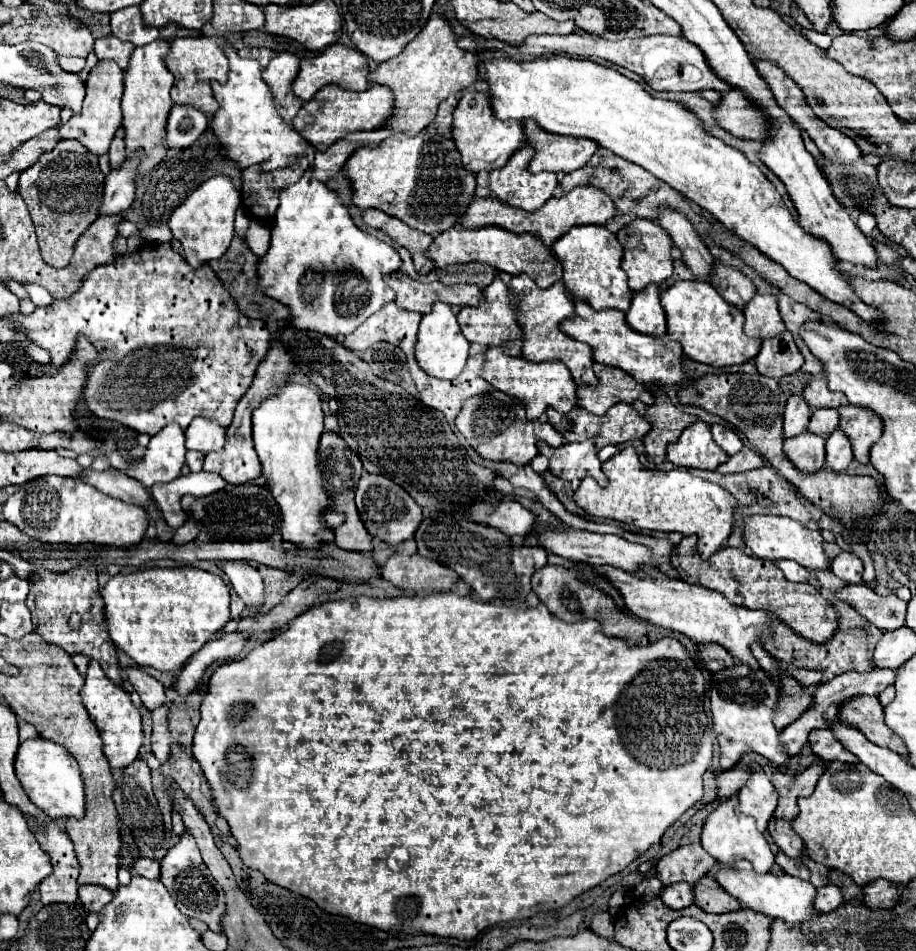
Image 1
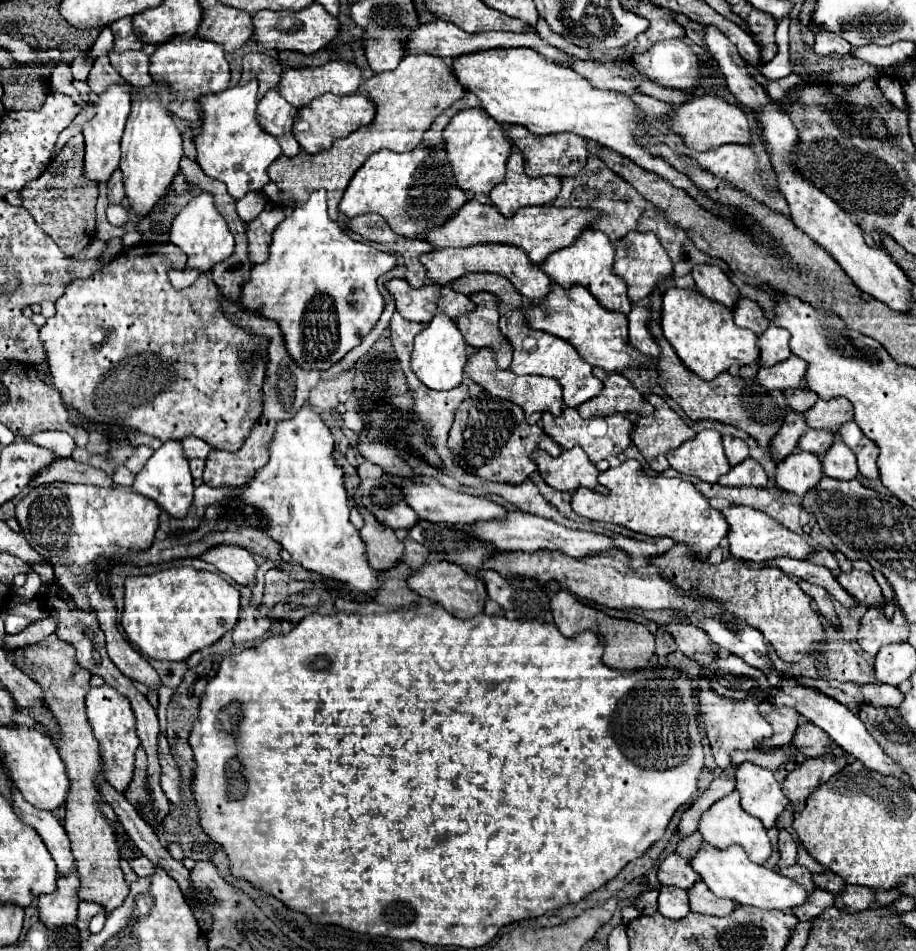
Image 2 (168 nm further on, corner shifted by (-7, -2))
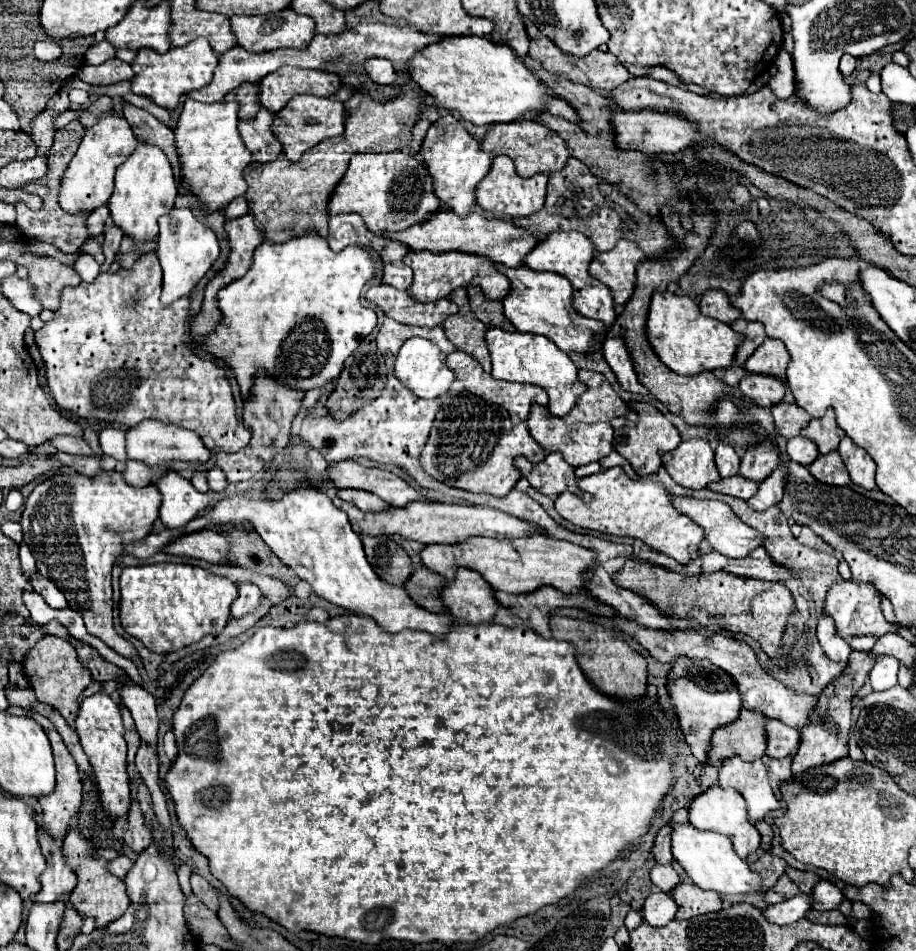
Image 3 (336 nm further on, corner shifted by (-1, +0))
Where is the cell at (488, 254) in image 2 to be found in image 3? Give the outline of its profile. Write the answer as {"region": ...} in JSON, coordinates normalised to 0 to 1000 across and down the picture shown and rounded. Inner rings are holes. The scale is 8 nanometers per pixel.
{"region":[[[448,263],[441,271],[441,275],[452,284],[452,297],[448,301],[448,309],[456,313],[456,318],[472,318],[480,313],[489,313],[489,309],[496,303],[509,301],[509,299],[520,299],[526,303],[531,313],[548,315],[557,307],[557,294],[541,284],[541,278],[524,267],[511,267],[511,265],[463,265],[463,263]]]}

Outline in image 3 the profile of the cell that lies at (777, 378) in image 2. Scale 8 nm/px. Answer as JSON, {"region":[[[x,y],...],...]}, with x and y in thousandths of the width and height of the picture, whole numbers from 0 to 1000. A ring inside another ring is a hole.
{"region":[[[817,393],[808,400],[806,408],[814,419],[823,421],[825,427],[845,427],[856,419],[858,402],[841,393]]]}

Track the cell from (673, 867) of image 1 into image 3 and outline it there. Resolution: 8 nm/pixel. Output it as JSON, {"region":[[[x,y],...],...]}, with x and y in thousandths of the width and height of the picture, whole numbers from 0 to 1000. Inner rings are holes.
{"region":[[[716,909],[716,911],[710,915],[710,925],[712,925],[723,938],[731,938],[731,936],[742,927],[742,921],[740,921],[740,917],[738,917],[731,909]]]}

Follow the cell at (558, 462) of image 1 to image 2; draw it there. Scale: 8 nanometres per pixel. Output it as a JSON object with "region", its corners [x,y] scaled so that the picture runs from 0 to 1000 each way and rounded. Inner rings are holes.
{"region":[[[633,469],[624,473],[614,473],[609,482],[603,482],[596,475],[581,475],[581,484],[585,486],[594,507],[605,515],[627,517],[629,513],[638,511],[657,519],[664,517],[659,511],[651,509],[653,494]]]}

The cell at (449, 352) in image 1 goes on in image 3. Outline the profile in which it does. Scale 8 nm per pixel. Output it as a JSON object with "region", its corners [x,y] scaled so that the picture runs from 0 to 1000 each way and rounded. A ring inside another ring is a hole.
{"region":[[[448,355],[441,360],[441,364],[437,366],[434,374],[432,374],[432,395],[439,404],[443,404],[454,416],[459,419],[478,419],[483,414],[489,412],[493,400],[496,400],[496,391],[487,385],[485,381],[485,372],[480,370],[480,366],[469,360],[467,355]]]}

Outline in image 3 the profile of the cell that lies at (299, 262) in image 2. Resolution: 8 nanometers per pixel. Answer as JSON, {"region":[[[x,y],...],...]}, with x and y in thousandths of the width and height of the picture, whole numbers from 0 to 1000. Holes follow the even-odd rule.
{"region":[[[334,242],[330,248],[306,257],[288,252],[277,265],[275,282],[238,307],[238,324],[245,330],[245,336],[229,353],[216,358],[216,362],[236,376],[242,376],[255,389],[264,416],[271,414],[275,395],[288,389],[325,410],[352,406],[358,400],[369,397],[376,379],[410,343],[410,328],[395,320],[395,305],[400,297],[408,292],[408,286],[410,278],[402,263],[378,259],[367,267],[343,242]]]}

